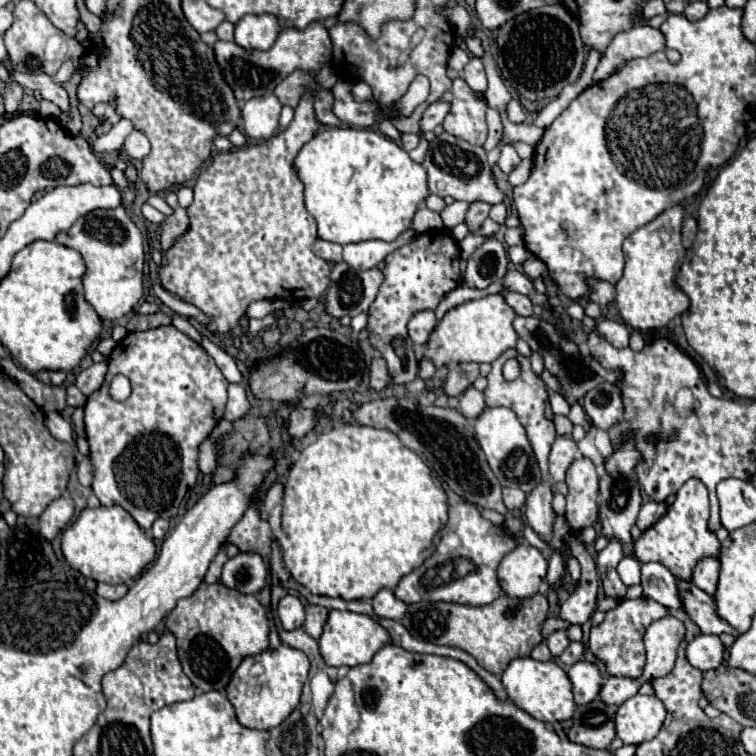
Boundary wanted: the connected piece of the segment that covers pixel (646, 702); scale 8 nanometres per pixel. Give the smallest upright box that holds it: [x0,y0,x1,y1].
[616,694,666,744]

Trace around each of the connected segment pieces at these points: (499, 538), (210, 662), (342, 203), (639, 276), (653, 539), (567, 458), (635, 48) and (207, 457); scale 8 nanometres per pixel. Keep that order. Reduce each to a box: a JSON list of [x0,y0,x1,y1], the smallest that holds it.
[[394,496,516,606],[166,582,268,692],[296,128,428,244],[616,206,690,330],[634,478,720,580],[548,436,580,482],[594,22,662,82],[198,436,216,474]]

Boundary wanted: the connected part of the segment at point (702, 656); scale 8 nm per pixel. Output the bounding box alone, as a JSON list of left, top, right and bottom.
[686,636,724,670]

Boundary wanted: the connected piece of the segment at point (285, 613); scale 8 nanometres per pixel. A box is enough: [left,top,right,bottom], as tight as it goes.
[278,594,304,630]

